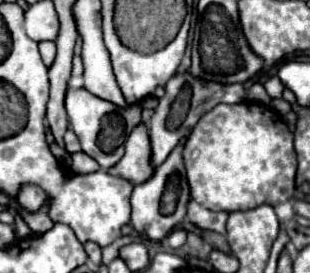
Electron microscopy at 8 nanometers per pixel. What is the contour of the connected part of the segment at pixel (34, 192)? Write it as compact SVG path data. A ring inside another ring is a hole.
M28 184L26 188L22 188L22 192L16 196L16 200L18 200L18 204L20 204L26 212L34 214L34 212L38 212L38 210L46 204L46 194L42 192L42 188Z

